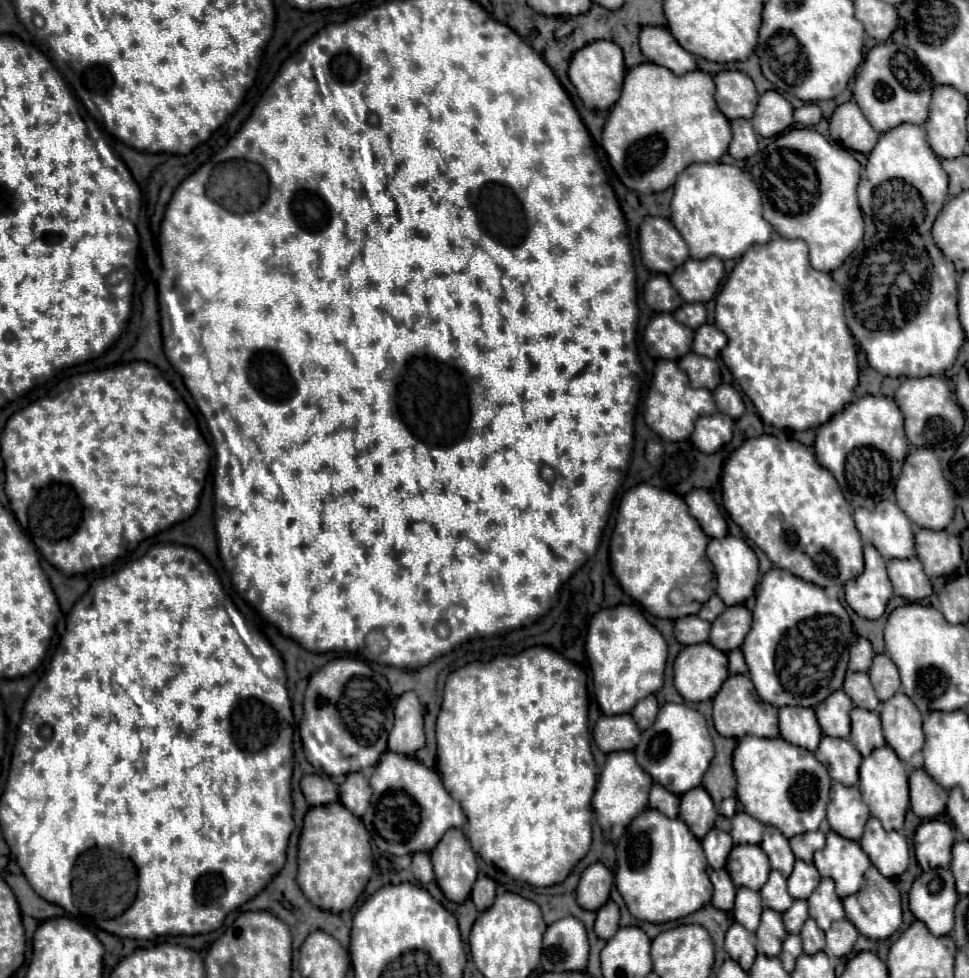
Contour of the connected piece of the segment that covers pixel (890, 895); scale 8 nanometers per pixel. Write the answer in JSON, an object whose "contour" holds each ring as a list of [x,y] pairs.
{"contour":[[[874,866],[866,872],[866,884],[860,892],[844,898],[846,918],[858,928],[858,932],[870,940],[888,940],[902,924],[900,892],[892,880],[886,880]]]}

